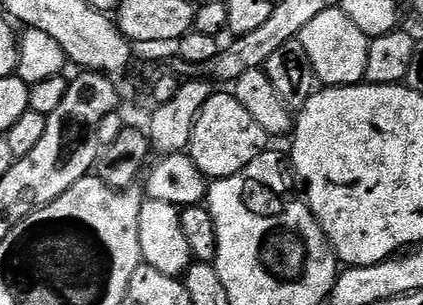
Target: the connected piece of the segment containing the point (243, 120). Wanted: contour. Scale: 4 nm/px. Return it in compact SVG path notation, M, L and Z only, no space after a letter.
M213 92L210 99L202 107L202 111L196 116L194 131L190 135L190 143L186 150L189 157L198 163L198 171L202 171L210 179L219 179L238 175L258 155L262 155L269 148L270 138L266 130L258 127L254 115L238 103L238 99L231 92Z

